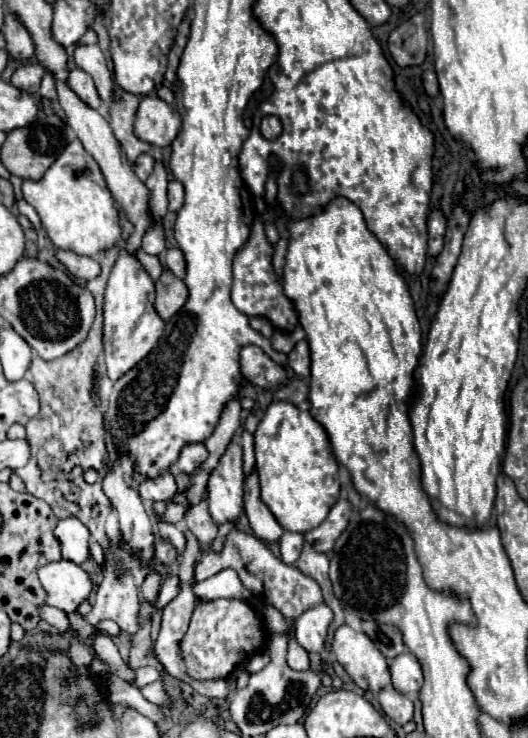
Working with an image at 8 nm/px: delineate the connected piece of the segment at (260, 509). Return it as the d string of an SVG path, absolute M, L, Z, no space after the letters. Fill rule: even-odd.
M252 470L252 474L244 482L244 512L250 520L250 528L256 538L264 542L278 542L282 538L284 534L282 526L276 522L268 506L260 500L260 486L258 486L256 470Z

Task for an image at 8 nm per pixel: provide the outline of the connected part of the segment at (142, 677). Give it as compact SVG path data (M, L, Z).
M144 666L144 668L136 670L136 684L138 686L146 686L154 680L160 680L160 672L154 666Z

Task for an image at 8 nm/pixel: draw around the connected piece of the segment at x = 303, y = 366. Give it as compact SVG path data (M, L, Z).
M300 340L292 348L292 352L288 354L288 364L300 378L308 378L310 376L310 350L308 350L308 342L306 340Z

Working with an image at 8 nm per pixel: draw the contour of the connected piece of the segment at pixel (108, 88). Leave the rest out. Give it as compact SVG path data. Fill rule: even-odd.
M78 44L74 50L74 62L78 68L82 68L84 72L88 72L94 78L100 98L110 102L114 98L112 80L110 80L110 74L106 68L106 58L104 58L100 46L98 44L86 44L86 46Z

